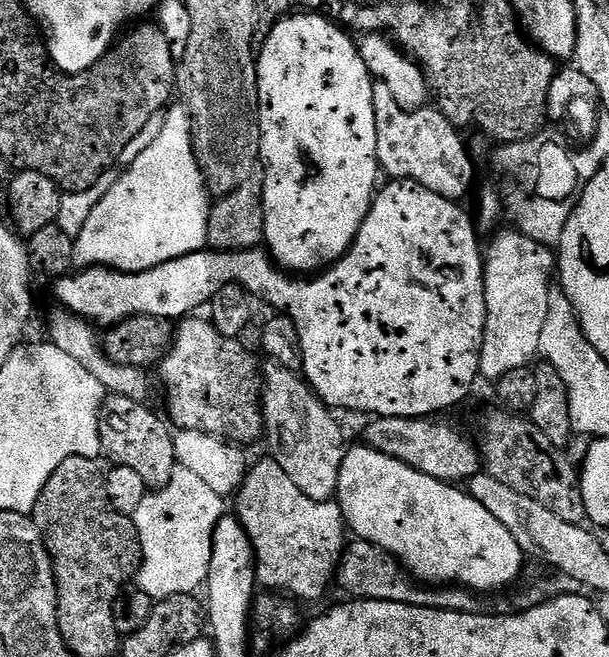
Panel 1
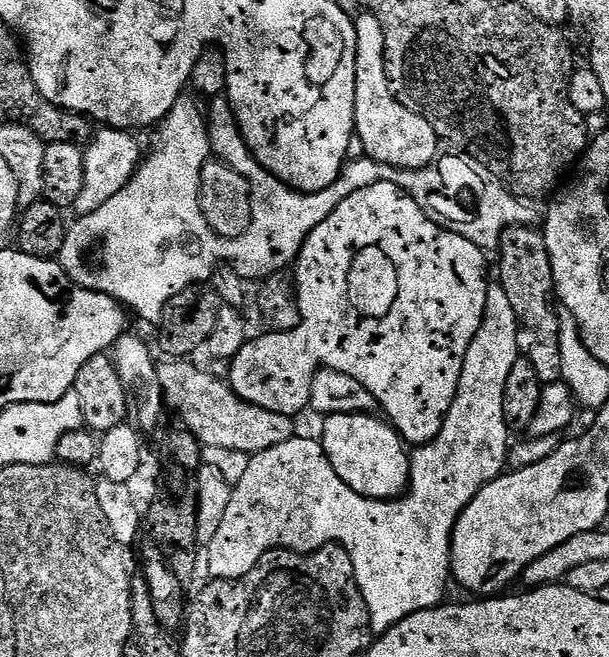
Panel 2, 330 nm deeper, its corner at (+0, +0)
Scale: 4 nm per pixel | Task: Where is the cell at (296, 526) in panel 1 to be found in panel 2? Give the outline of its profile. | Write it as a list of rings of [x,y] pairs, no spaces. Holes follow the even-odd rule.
[[[499,282],[489,283],[482,326],[478,334],[474,334],[470,350],[466,350],[462,378],[442,430],[431,444],[417,447],[411,453],[412,478],[408,491],[395,500],[371,500],[350,490],[350,486],[334,474],[334,466],[330,466],[330,458],[326,458],[319,439],[303,440],[303,435],[297,434],[291,440],[282,442],[282,446],[255,453],[242,482],[233,487],[230,506],[226,506],[218,534],[214,534],[206,546],[207,575],[214,580],[237,580],[258,566],[264,552],[275,548],[317,552],[327,544],[341,544],[350,554],[350,562],[354,562],[354,574],[362,590],[362,598],[366,598],[366,610],[370,610],[373,633],[379,634],[398,626],[402,618],[410,618],[410,614],[418,614],[418,610],[439,608],[445,603],[444,591],[450,585],[452,531],[460,512],[476,497],[478,490],[497,480],[508,464],[510,429],[504,420],[502,398],[510,366],[521,359],[519,333],[518,318],[509,295]]]

